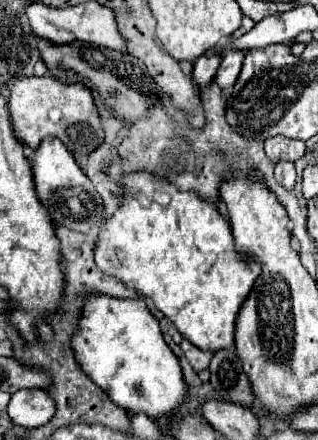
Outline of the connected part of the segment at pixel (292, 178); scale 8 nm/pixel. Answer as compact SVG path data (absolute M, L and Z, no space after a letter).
M280 160L276 162L276 180L284 186L284 188L294 188L296 184L296 170L292 162Z

